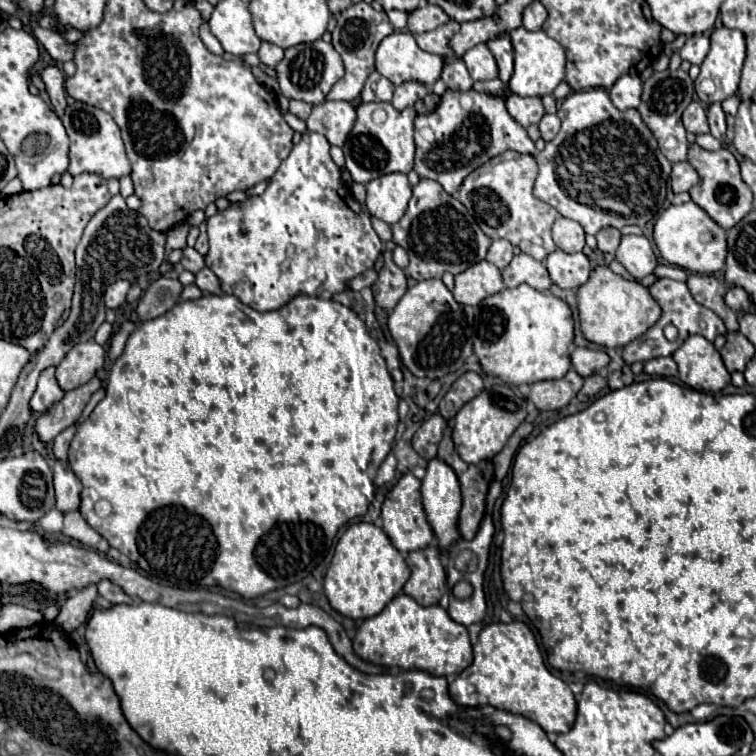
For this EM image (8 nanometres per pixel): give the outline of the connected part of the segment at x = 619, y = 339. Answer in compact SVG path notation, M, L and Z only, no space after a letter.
M598 265L592 271L588 283L578 287L576 299L580 311L580 331L588 341L600 347L624 347L644 335L644 331L648 331L660 317L660 307L652 299L650 291L636 281L622 279L608 265Z

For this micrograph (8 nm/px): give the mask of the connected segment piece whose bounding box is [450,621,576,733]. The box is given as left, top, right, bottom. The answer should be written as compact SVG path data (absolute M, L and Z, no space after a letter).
M520 621L492 623L480 631L474 661L450 683L450 697L462 709L490 705L524 715L546 733L566 733L576 721L576 699L570 687L546 669L532 631Z

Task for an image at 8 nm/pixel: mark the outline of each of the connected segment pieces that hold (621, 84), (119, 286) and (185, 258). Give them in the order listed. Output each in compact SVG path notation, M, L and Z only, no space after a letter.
M622 75L620 79L616 79L612 89L608 91L612 105L620 111L630 109L630 107L638 107L640 105L640 93L642 93L640 77L630 77L630 75Z
M116 281L112 285L108 285L106 293L104 293L104 301L106 301L106 307L110 309L118 309L124 301L126 301L126 293L130 289L130 283L128 281Z
M186 247L184 255L180 259L180 267L186 269L186 271L192 271L192 273L198 273L204 267L204 257L196 249Z

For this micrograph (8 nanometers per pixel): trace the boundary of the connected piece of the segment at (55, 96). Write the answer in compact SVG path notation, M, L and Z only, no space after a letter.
M48 65L42 73L40 73L44 85L46 85L46 93L50 95L52 107L58 113L58 117L62 117L64 109L66 109L66 93L64 93L64 73L62 69Z

